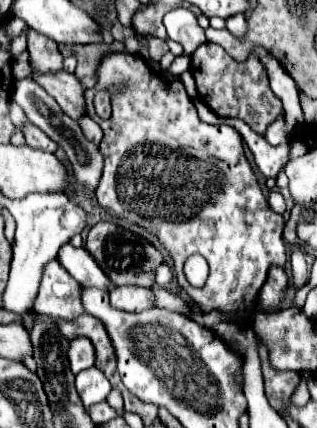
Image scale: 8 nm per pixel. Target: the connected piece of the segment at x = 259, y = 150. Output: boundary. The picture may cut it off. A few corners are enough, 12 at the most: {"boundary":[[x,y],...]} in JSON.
{"boundary":[[228,118],[266,178],[288,162],[288,144],[270,146],[242,120]]}

